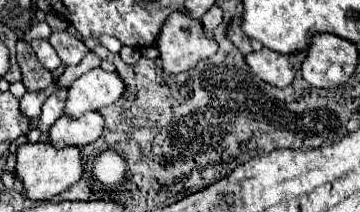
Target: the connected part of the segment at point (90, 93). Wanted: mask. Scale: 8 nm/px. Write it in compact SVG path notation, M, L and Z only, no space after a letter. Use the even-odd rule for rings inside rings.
M100 67L80 75L68 89L64 115L78 119L86 111L98 111L120 99L126 85L116 73L106 73Z

